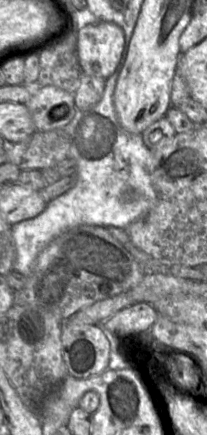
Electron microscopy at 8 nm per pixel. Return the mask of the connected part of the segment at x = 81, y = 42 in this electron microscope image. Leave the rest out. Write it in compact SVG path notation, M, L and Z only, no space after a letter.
M98 21L77 29L77 55L83 73L107 79L116 70L124 47L123 29L108 21Z

